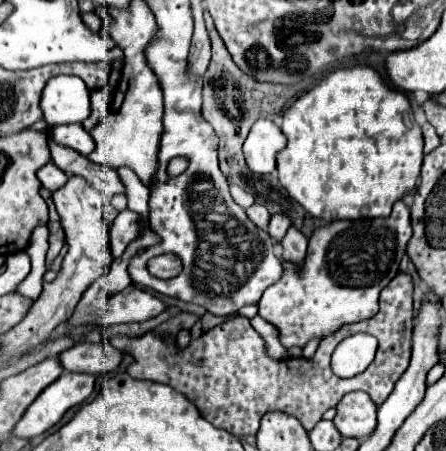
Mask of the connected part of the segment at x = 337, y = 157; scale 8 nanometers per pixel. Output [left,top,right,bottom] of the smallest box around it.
[277,66,423,222]

